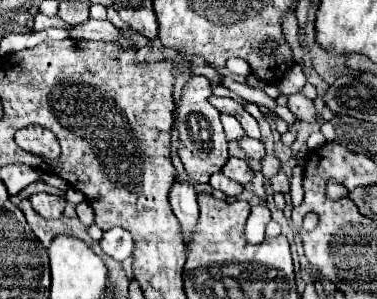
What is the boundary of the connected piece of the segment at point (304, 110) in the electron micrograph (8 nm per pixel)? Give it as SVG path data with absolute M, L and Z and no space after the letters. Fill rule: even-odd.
M291 94L287 108L303 122L315 122L315 108L313 102L303 94Z

